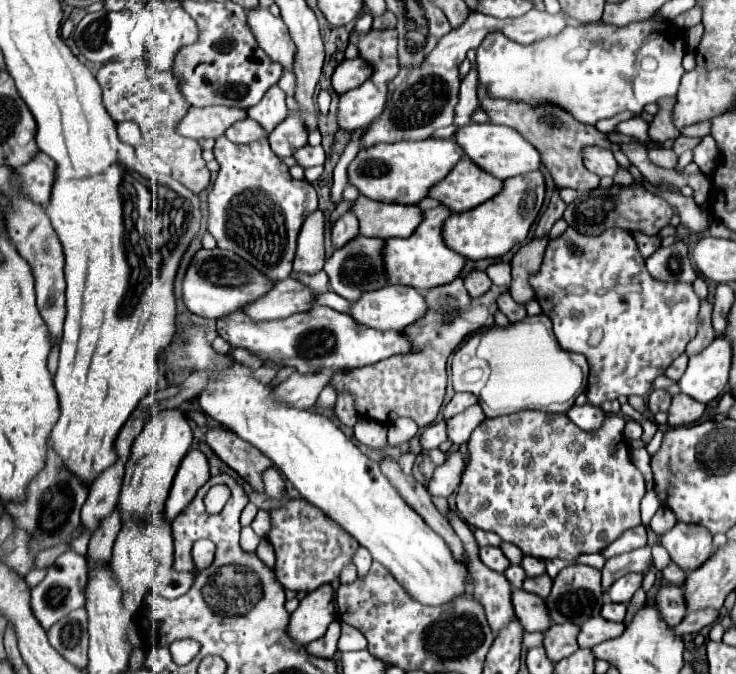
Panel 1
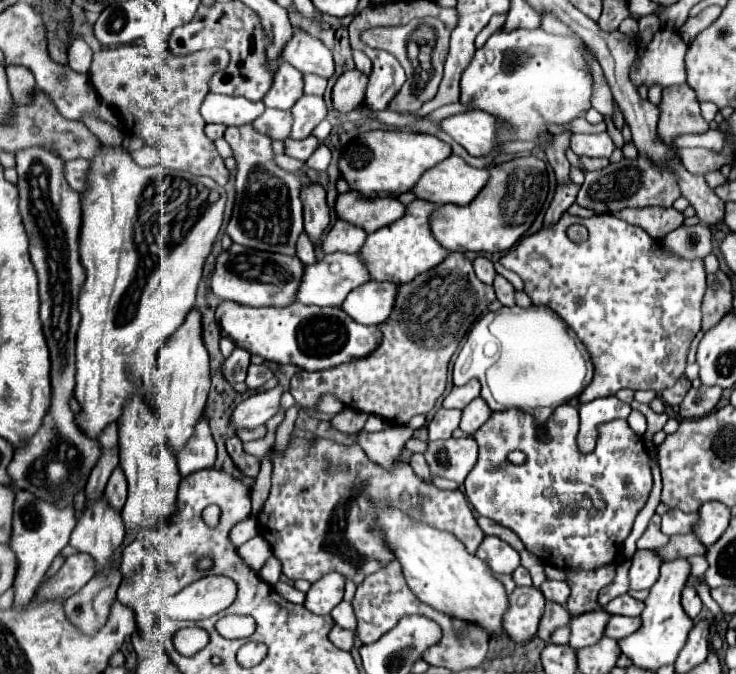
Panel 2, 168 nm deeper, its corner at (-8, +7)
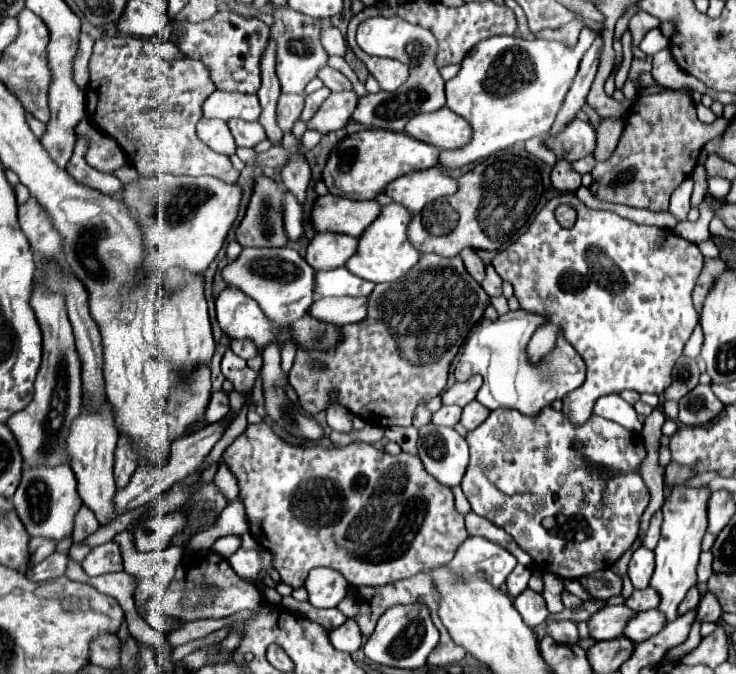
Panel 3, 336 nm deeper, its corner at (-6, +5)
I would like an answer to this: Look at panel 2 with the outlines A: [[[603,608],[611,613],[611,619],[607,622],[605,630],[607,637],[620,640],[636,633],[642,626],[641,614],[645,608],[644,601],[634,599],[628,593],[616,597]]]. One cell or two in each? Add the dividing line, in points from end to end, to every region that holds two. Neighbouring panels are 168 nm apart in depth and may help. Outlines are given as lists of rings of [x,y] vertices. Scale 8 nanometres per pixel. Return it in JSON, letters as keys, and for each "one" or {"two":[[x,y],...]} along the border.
{"A":{"two":[[611,616],[614,614],[640,616]]}}

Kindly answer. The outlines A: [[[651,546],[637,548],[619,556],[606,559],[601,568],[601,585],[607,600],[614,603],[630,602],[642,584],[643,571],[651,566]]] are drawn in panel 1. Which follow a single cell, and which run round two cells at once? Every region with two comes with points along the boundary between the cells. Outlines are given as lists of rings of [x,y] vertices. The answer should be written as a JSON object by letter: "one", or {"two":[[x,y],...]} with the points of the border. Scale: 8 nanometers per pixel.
{"A":{"two":[[642,573],[629,572],[622,575],[605,592]]}}

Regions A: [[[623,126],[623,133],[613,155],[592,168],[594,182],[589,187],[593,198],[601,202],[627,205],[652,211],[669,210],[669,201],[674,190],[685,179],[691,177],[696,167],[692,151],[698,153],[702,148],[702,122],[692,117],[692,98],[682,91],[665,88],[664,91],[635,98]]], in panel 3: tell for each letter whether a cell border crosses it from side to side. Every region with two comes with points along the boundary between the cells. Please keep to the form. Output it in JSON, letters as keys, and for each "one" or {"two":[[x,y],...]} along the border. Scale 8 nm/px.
{"A":"one"}

